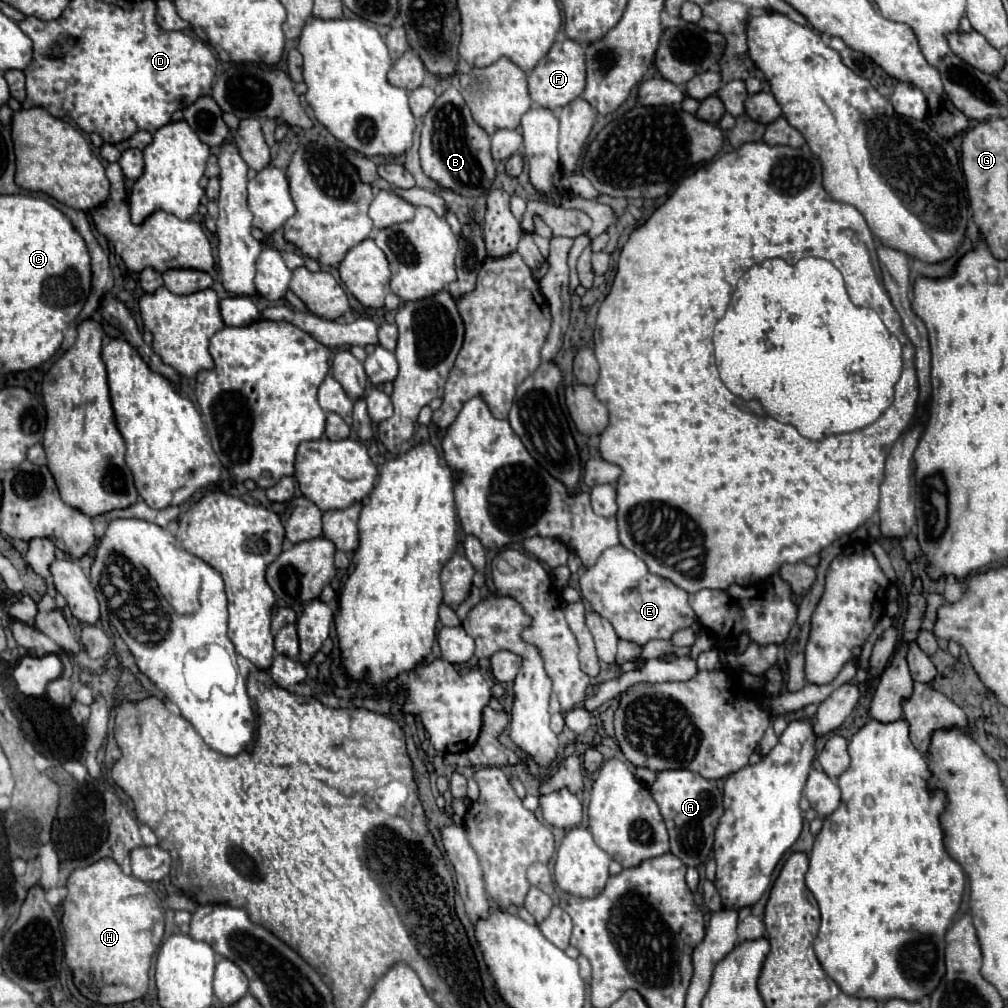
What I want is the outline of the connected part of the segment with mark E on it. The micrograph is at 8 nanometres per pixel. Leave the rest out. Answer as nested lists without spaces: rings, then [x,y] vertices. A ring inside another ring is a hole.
[[[624,546],[604,550],[598,562],[580,576],[580,590],[590,608],[612,622],[618,638],[638,642],[640,646],[650,640],[670,640],[674,632],[696,622],[696,614],[688,604],[688,594],[670,580],[652,576],[646,570],[646,564],[632,556]],[[628,588],[634,590],[626,592]]]

